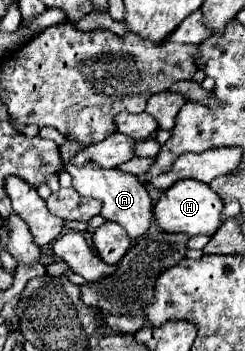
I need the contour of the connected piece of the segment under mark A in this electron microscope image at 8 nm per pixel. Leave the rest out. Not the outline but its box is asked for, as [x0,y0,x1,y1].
[60,140,152,240]

